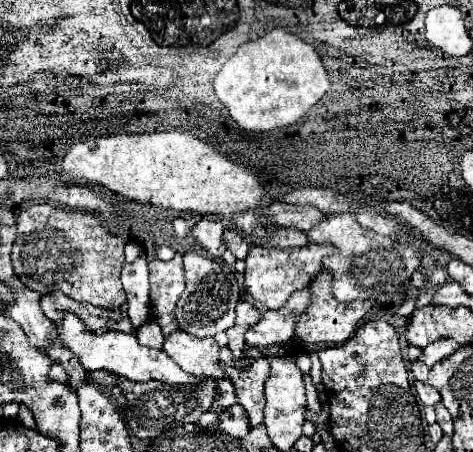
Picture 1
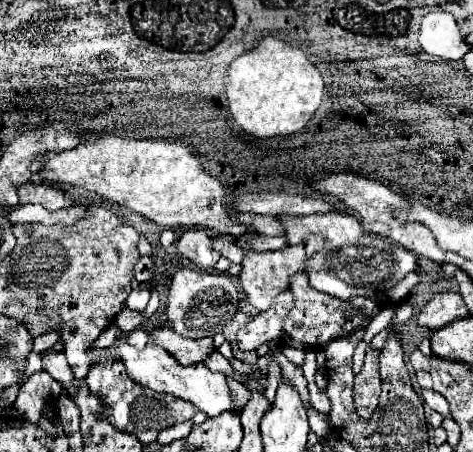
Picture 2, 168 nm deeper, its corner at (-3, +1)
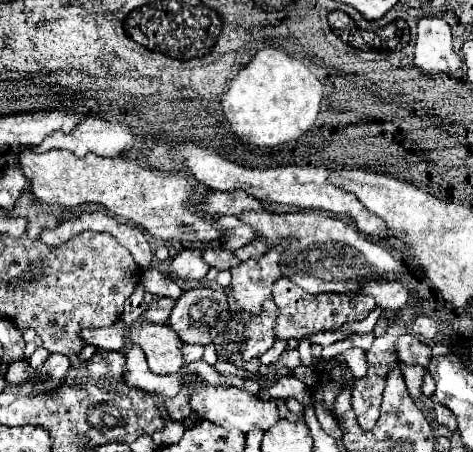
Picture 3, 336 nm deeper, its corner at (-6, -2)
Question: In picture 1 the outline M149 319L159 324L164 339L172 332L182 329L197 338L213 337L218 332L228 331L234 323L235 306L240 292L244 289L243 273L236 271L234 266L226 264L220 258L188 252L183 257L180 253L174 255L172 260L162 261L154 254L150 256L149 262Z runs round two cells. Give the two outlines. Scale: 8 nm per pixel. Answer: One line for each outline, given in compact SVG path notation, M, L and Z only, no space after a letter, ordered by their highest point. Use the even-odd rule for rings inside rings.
M188 252L183 255L185 290L176 303L175 315L179 329L197 338L213 337L218 332L228 331L234 323L235 306L240 292L244 289L243 273L220 258Z
M180 253L174 255L172 260L162 261L154 254L150 256L149 262L149 319L159 324L164 339L172 332L179 330L176 321L175 308L180 295L185 290L185 270L183 268L183 257Z

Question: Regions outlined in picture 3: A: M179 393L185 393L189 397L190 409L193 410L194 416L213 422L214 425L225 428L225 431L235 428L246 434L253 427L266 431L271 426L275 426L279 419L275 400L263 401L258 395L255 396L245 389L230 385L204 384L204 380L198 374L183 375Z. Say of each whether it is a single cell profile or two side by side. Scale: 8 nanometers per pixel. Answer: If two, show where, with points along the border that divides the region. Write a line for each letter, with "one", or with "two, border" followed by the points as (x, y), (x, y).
A: one

